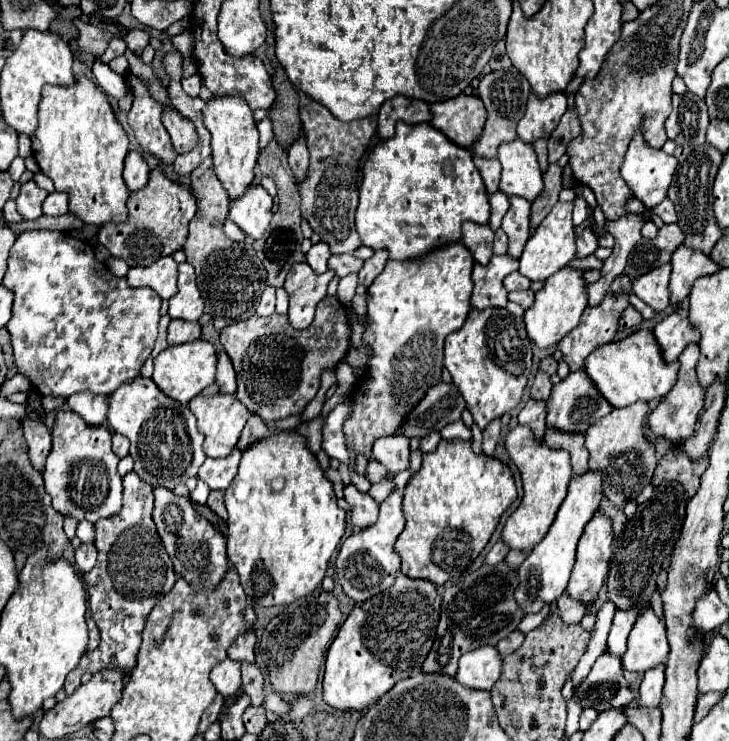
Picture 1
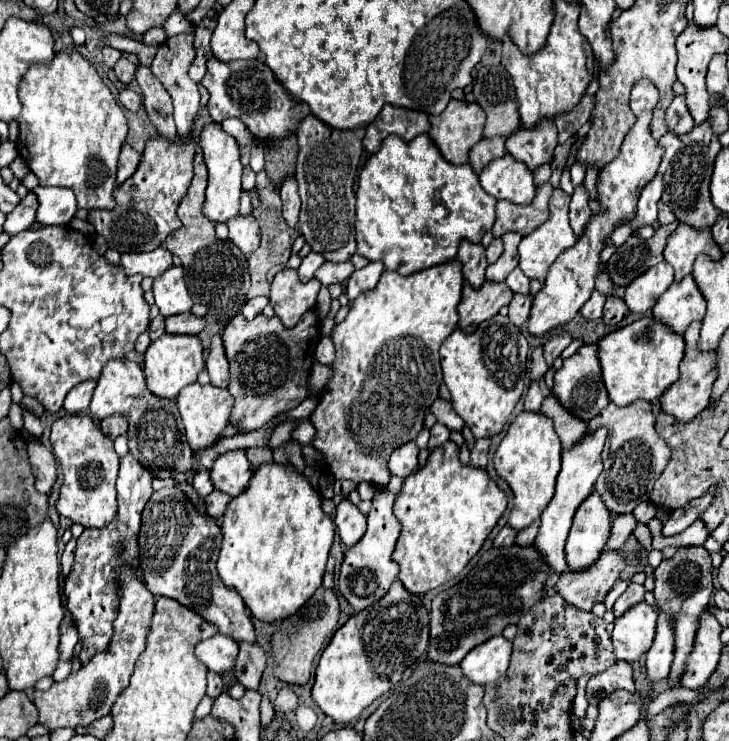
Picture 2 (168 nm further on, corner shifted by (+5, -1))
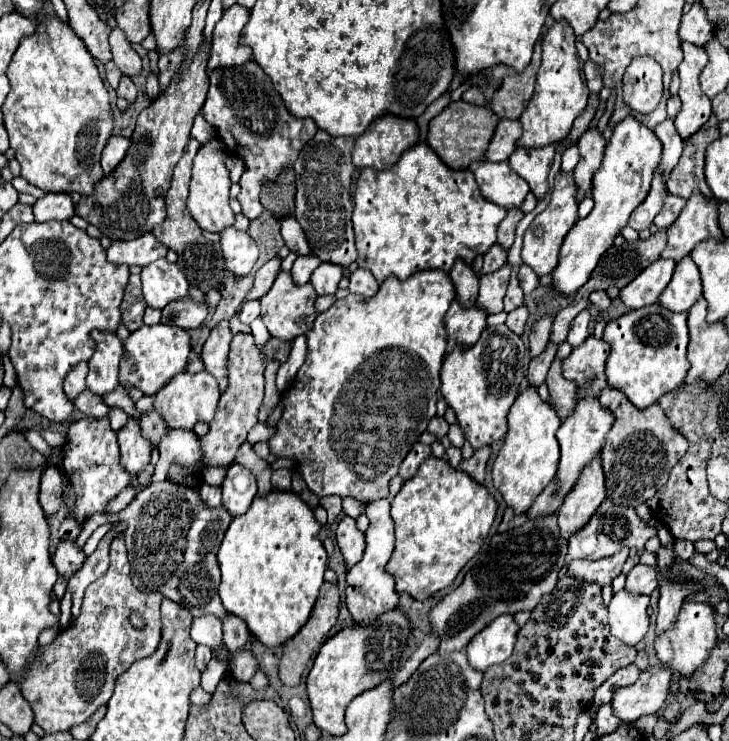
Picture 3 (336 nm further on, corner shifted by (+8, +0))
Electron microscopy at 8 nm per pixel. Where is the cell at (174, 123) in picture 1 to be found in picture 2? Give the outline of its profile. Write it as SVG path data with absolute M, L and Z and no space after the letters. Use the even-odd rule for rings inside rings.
M140 65L136 69L136 81L144 93L144 107L148 111L148 117L156 125L158 135L174 141L178 135L176 135L174 119L172 119L172 99L170 99L168 91L152 75L152 71L144 65Z

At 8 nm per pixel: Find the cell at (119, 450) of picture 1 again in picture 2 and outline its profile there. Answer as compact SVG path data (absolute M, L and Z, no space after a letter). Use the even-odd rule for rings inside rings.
M110 417L110 419L102 419L100 421L100 429L104 435L110 435L110 439L114 441L116 437L126 433L126 419L124 417Z

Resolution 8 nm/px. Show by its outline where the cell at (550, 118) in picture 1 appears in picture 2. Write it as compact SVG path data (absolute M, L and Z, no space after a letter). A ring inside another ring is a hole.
M544 119L538 127L526 131L526 127L518 127L514 135L506 139L506 149L514 159L524 161L528 169L538 169L542 163L548 163L554 155L554 147L558 143L558 131L552 119Z

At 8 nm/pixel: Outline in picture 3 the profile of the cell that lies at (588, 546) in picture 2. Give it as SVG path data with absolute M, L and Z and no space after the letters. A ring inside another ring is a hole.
M593 458L575 482L575 488L567 498L563 498L561 508L557 510L559 528L565 538L569 538L575 530L579 530L591 514L605 500L605 474L601 466L601 458Z

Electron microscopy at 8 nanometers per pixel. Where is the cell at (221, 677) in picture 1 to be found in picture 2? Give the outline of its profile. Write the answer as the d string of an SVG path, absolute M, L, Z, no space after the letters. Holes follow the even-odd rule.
M214 635L196 645L196 657L210 671L222 675L234 667L238 655L238 643L234 639L226 639L226 635Z

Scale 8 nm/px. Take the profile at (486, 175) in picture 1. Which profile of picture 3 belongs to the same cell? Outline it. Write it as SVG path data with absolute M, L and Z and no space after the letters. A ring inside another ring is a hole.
M501 120L495 130L495 136L487 148L487 160L491 160L491 162L507 160L509 154L515 150L519 136L521 136L519 120Z

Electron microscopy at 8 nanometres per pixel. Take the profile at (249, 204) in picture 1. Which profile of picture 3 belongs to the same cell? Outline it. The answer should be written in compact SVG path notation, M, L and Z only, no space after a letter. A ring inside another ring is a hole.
M233 226L223 230L221 250L223 250L225 266L235 278L247 276L251 272L253 264L257 262L257 254L259 254L257 246L249 238L249 234L241 232L241 230L235 230Z

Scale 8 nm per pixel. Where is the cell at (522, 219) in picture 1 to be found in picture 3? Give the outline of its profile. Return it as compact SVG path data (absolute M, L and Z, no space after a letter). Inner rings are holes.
M505 264L493 274L481 276L479 298L477 298L479 308L485 310L487 314L503 312L503 296L505 296L507 284L509 284L509 264Z

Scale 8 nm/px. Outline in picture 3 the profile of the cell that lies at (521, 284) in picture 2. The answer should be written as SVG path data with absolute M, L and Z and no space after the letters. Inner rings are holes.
M523 264L523 266L519 268L519 282L521 282L523 292L525 292L525 294L531 294L531 292L539 286L539 276L537 276L527 264Z

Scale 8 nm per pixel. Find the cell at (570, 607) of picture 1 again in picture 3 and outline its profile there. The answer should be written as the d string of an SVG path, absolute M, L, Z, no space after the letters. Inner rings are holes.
M619 550L613 556L601 558L601 560L575 560L569 566L569 574L579 578L579 580L589 580L589 582L599 582L601 586L605 586L607 582L611 582L615 576L621 574L623 564L629 556L629 550Z

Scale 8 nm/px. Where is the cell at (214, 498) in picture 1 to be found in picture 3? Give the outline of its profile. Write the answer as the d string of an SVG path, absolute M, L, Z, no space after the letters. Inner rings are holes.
M203 484L199 488L199 494L201 494L201 500L211 506L211 508L217 508L221 506L221 494L219 494L219 488L217 486L209 486L209 484Z

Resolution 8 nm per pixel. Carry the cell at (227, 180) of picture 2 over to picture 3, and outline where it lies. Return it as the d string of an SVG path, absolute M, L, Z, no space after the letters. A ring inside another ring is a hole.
M219 138L211 140L209 144L205 144L193 162L193 174L191 174L191 188L189 188L189 198L187 198L187 208L191 212L191 218L199 224L201 230L207 232L221 232L227 226L233 226L235 222L235 214L229 206L229 188L231 188L231 180L229 180L229 170L225 168L225 158L227 152L223 150L223 142Z

